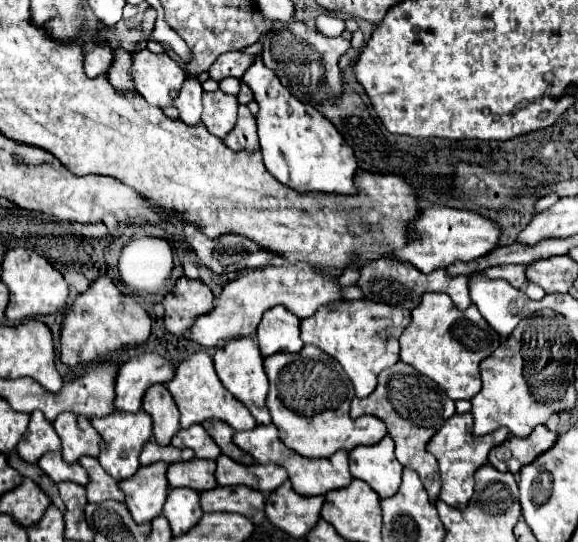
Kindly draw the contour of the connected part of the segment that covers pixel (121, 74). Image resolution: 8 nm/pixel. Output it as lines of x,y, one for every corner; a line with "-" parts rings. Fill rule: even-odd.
116,46
114,48
114,60
112,60
112,66
108,68
108,80
110,84
116,88
116,90
132,90
132,78
130,78
130,52
124,50
122,46

